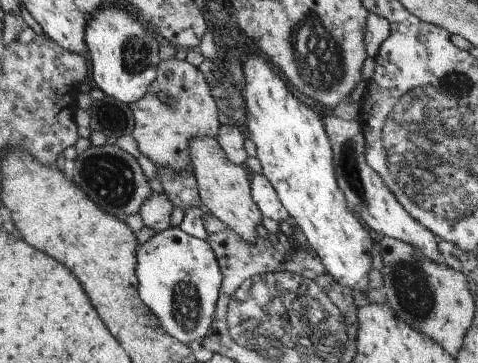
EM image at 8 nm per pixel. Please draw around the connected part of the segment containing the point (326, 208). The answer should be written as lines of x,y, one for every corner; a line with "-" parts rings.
251,51
241,55
239,62
244,87
240,92
245,106
243,132
254,144
261,173
272,185
287,214
294,218
326,272
350,290
363,292
370,289
367,274
371,269
370,252
375,248
376,238
346,208
344,195
334,176
332,151
322,116
288,91
264,57

